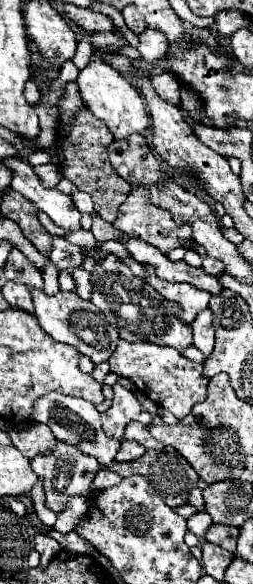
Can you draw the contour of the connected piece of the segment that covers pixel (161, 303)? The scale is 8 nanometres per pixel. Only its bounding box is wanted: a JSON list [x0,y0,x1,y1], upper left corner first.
[84,246,192,352]

